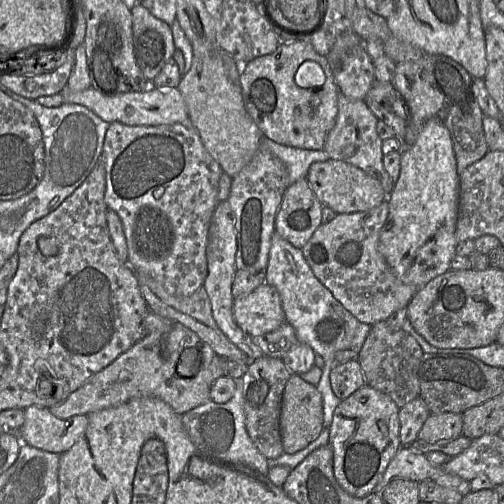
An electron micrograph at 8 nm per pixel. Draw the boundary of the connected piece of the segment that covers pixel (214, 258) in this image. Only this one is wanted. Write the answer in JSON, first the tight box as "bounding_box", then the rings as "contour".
{"bounding_box":[203,200,264,361],"contour":[[[226,200],[218,203],[208,230],[206,246],[207,276],[203,287],[209,296],[212,315],[217,326],[232,343],[247,355],[250,361],[256,360],[264,355],[261,349],[252,342],[251,336],[236,324],[233,317],[234,297],[232,294],[232,283],[235,272],[237,271],[235,260],[236,251],[235,215]]]}

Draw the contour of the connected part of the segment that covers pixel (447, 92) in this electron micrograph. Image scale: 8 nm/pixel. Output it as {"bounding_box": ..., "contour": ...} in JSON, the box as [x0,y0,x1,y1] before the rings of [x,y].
{"bounding_box":[393,54,489,175],"contour":[[[424,54],[417,61],[395,63],[393,86],[408,106],[408,125],[404,143],[413,146],[427,121],[438,118],[449,130],[461,175],[471,164],[481,160],[489,148],[485,140],[483,117],[473,91],[474,79],[459,63],[444,55]]]}

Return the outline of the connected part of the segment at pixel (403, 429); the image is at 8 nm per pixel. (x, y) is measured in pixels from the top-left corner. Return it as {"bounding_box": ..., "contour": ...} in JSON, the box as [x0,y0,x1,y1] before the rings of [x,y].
{"bounding_box":[399,397,430,446],"contour":[[[420,397],[400,408],[399,423],[402,446],[410,446],[418,439],[418,434],[430,415],[426,403]]]}

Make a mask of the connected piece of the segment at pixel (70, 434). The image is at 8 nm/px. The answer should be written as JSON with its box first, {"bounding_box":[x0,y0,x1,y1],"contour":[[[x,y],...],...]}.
{"bounding_box":[18,406,88,455],"contour":[[[30,406],[24,409],[24,423],[18,436],[24,444],[61,455],[85,432],[88,415],[60,419],[54,416],[49,408]]]}

